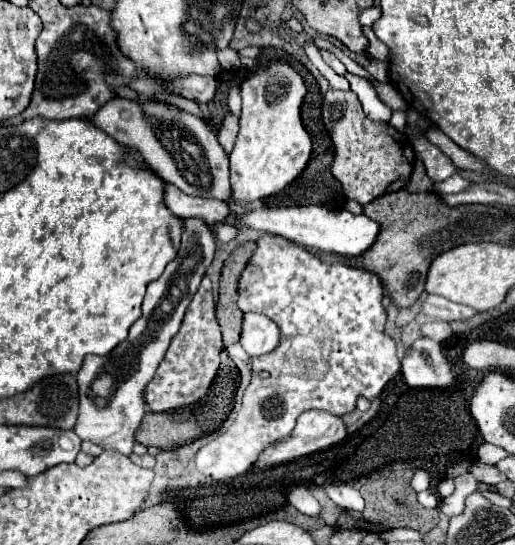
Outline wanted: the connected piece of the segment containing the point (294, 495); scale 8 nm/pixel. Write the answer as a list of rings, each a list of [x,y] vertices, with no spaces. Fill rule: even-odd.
[[[294,487],[288,493],[288,503],[294,505],[300,513],[310,515],[310,517],[316,517],[322,513],[322,505],[310,495],[310,491],[306,487]]]

